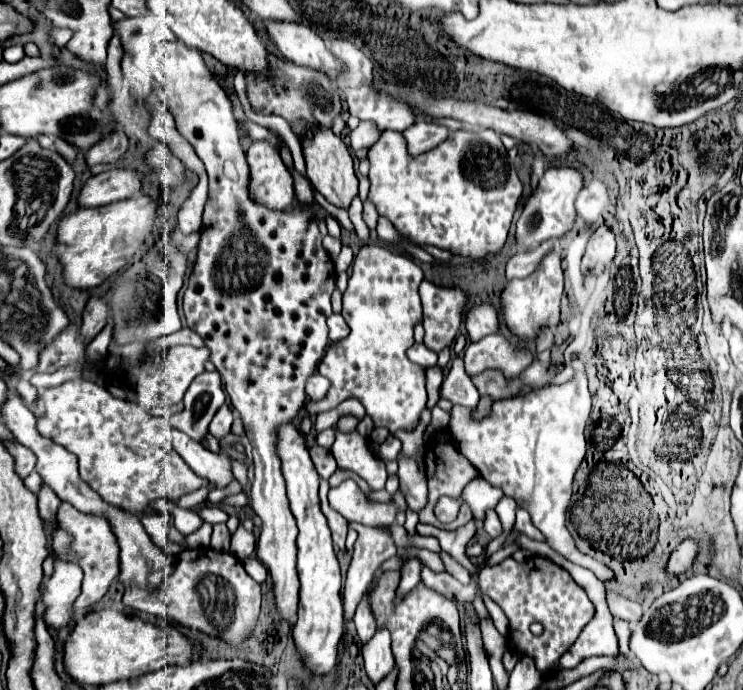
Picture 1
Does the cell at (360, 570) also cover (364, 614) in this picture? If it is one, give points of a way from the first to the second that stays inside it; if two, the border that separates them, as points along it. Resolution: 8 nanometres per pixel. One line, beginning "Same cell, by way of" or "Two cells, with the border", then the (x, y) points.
Two cells, with the border (353, 619), (359, 602), (364, 598), (364, 593), (368, 590), (369, 584), (375, 577), (377, 570), (381, 567)

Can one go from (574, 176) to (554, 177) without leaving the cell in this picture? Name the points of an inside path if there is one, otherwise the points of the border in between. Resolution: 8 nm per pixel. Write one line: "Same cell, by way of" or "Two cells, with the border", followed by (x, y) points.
Same cell, by way of (563, 182)

